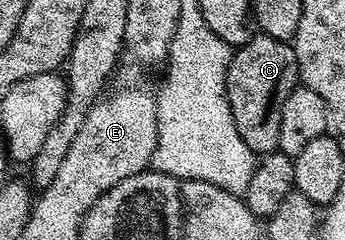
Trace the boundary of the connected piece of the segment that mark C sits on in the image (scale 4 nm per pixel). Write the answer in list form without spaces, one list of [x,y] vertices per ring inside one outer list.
[[[253,35],[247,43],[239,46],[233,53],[236,54],[233,55],[232,62],[226,65],[225,85],[230,112],[234,117],[234,127],[238,135],[242,135],[242,143],[246,143],[246,147],[250,147],[252,153],[263,155],[277,152],[280,148],[278,127],[282,123],[282,103],[286,103],[290,91],[297,88],[300,80],[296,53],[289,42],[263,35]]]

